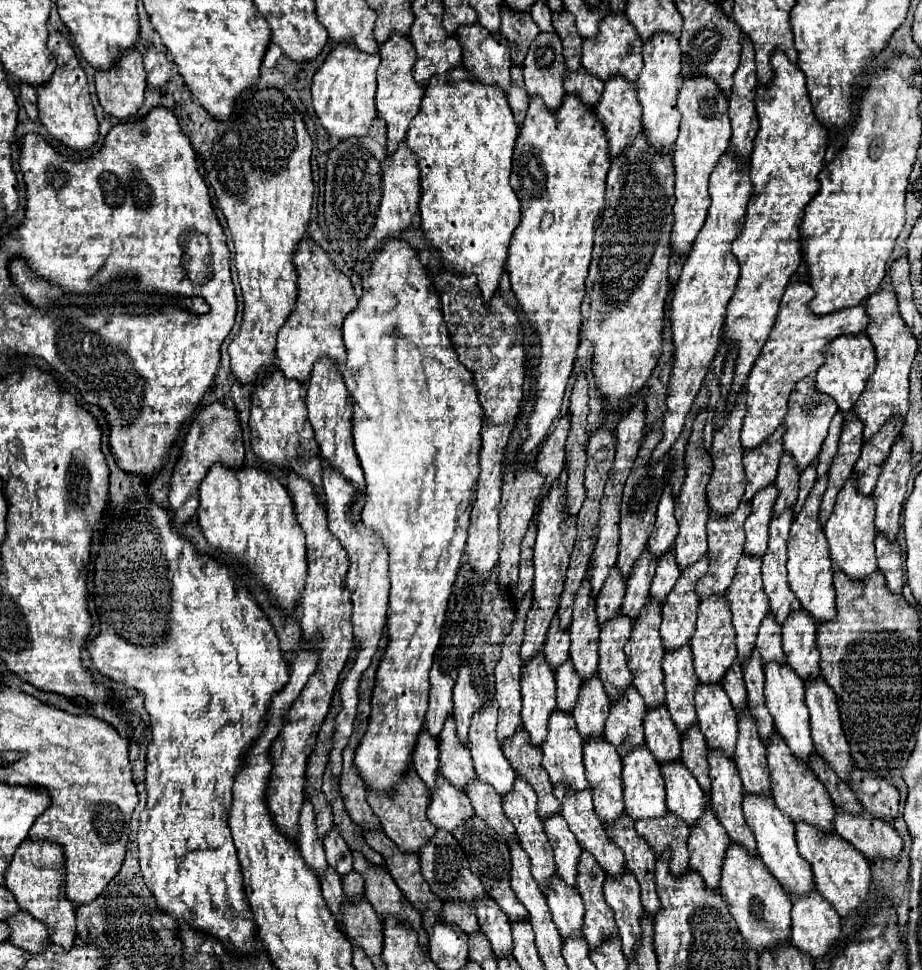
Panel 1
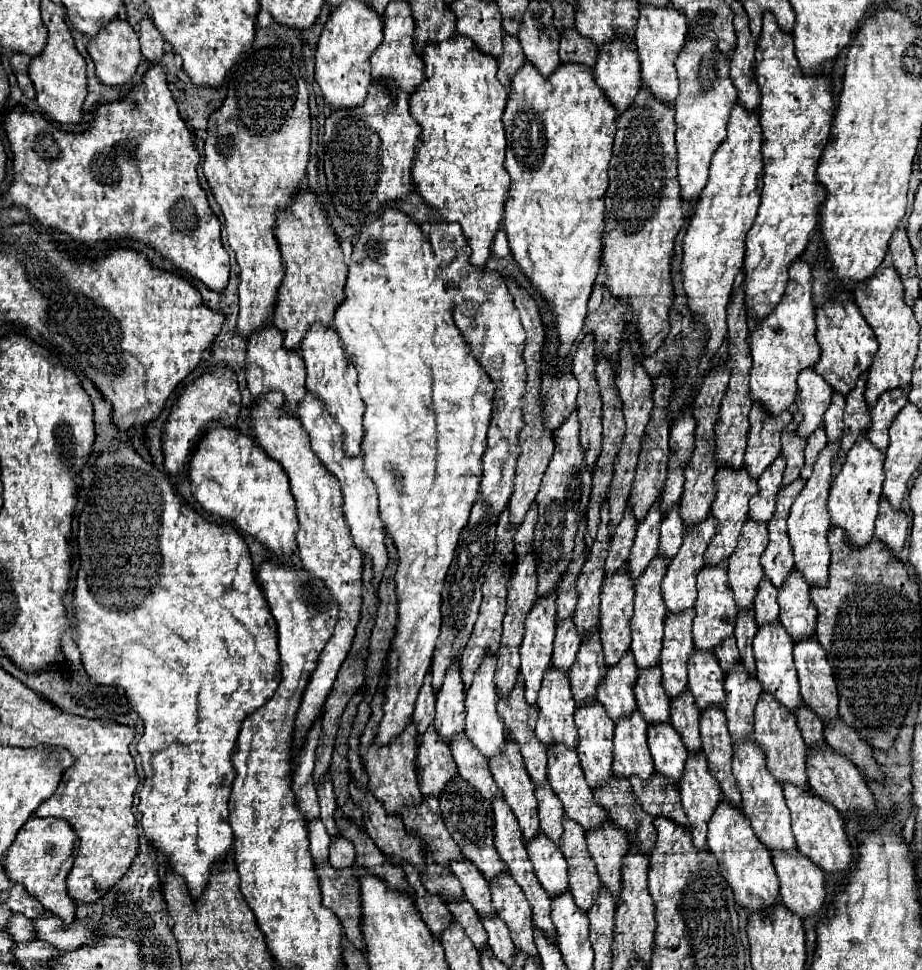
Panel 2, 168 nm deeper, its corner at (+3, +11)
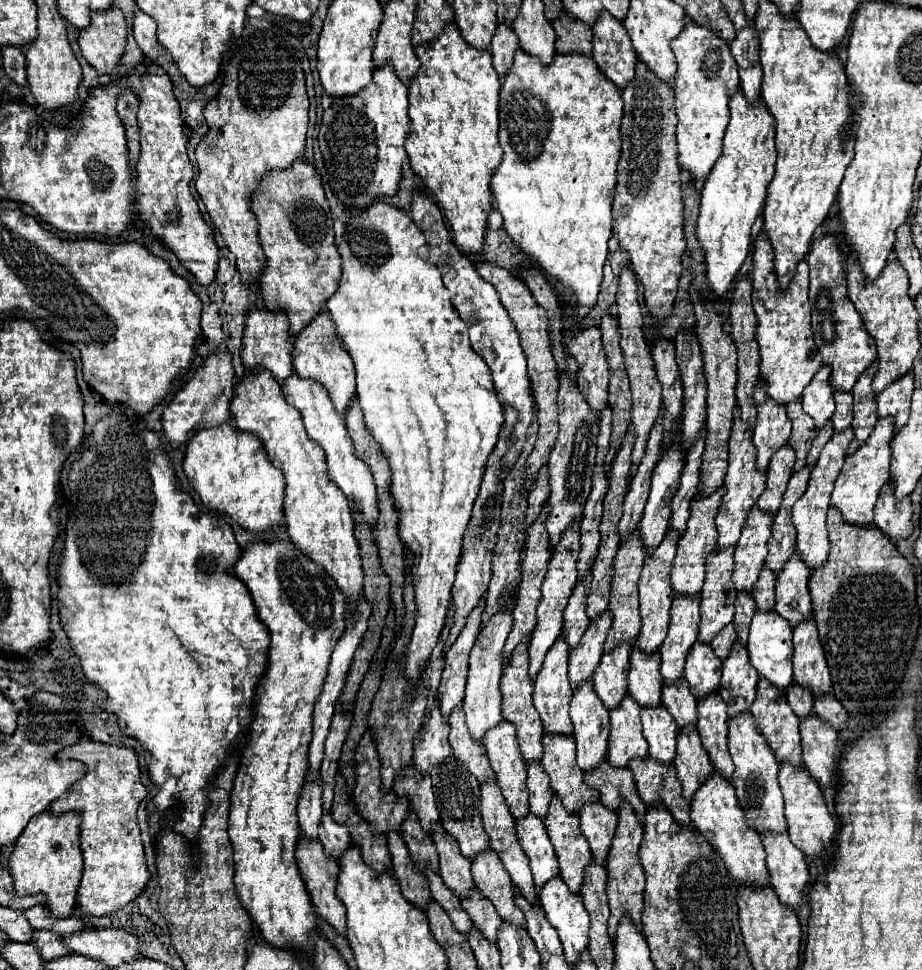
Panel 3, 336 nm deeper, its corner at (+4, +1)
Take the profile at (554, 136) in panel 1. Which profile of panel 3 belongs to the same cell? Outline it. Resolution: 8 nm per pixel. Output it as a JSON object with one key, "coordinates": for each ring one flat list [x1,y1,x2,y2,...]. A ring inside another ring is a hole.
{"coordinates":[[517,51,513,71,501,83,499,103,499,141,503,161,491,179,491,191,497,209,503,215,505,231,513,243,537,265,545,275,557,279,575,295,577,319,581,321,595,305,603,265,611,237,611,201,615,187,617,159,621,155,621,91,601,77,593,59,577,59,577,55,555,55,549,67,541,67,537,59]]}

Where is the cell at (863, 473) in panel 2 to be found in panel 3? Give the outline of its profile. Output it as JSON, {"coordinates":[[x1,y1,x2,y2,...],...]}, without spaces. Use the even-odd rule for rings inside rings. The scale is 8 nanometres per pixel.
{"coordinates":[[893,419,877,421,873,435,865,441,863,447,859,447,853,455,845,459,845,465,835,481,835,489,831,495,831,505,837,507,843,513,843,521,857,527,869,527,873,525,873,507,879,497,881,487,889,479,889,459,891,459,891,443,893,439]]}

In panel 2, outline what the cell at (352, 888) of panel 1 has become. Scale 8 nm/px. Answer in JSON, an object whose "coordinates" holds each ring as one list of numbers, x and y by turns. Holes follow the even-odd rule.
{"coordinates":[[334,837,330,843,330,863,334,869,346,869,354,865,354,845,344,837]]}

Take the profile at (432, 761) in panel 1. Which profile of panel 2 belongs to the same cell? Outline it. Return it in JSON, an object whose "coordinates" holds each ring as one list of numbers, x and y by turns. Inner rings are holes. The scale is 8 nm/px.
{"coordinates":[[430,673,426,675,426,681,424,681,424,685,422,685,422,689,420,689,420,695,418,695,418,701,416,701,416,711,414,711,414,715,412,715,412,721,416,723,416,727,418,727,418,741,420,741,420,737,424,735,424,731,432,725,432,721,434,721,434,701,436,701,436,697,434,697,434,689,432,689,432,683,430,683]]}

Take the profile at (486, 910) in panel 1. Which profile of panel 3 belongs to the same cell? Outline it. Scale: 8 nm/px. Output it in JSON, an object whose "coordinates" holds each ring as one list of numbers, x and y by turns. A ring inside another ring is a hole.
{"coordinates":[[435,827,433,841,439,853,441,879,459,899,469,897,471,891,475,889,475,883,471,877,471,861,457,851,457,843,453,843,451,835,445,835,443,827]]}

